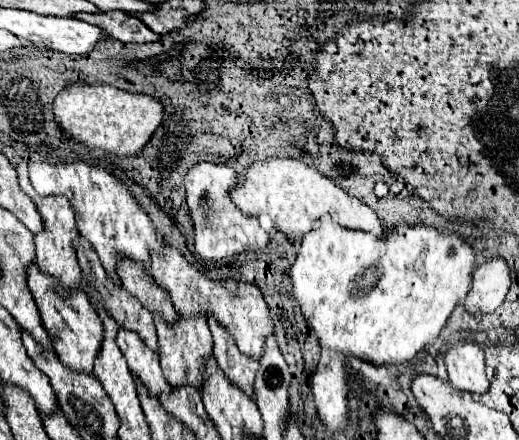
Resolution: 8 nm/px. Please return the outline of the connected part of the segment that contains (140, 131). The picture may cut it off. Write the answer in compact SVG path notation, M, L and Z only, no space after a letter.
M75 82L65 86L55 102L55 122L77 142L89 148L103 148L113 154L137 154L157 130L163 118L163 104L155 96L127 92L109 84Z

